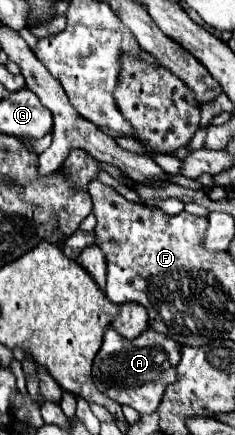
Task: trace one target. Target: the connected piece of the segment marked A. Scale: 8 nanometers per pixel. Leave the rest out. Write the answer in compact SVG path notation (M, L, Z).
M109 328L93 362L93 380L95 384L109 384L109 398L115 402L127 404L141 414L153 414L165 388L177 380L175 368L181 360L179 350L181 346L177 342L153 330L145 330L135 340L127 340Z

